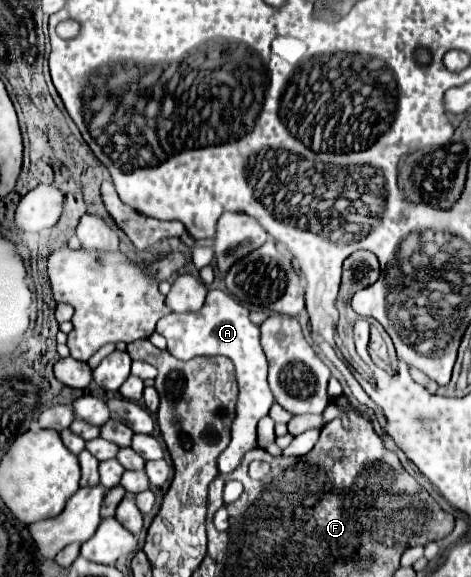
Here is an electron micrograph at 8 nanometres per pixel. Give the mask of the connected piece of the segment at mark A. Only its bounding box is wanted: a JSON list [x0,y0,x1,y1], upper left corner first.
[157,290,275,472]

